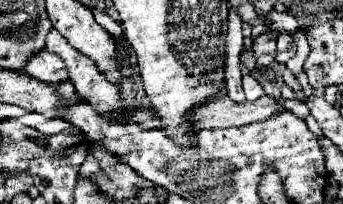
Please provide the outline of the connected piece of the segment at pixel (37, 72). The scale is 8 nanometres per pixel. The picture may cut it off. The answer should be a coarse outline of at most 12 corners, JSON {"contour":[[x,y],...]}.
{"contour":[[46,48],[22,68],[36,80],[58,84],[68,80],[60,56]]}

